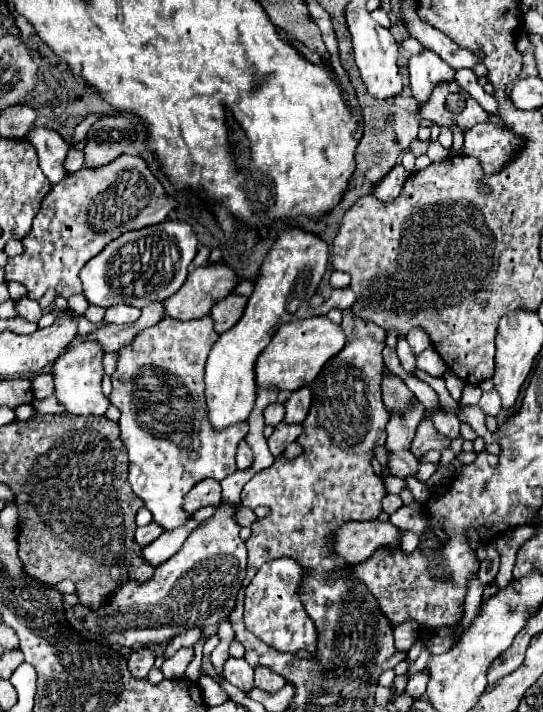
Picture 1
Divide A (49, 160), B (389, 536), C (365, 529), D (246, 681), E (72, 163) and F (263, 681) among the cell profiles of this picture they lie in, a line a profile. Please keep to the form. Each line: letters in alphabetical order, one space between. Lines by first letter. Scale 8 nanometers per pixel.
A
B C
D
E
F

